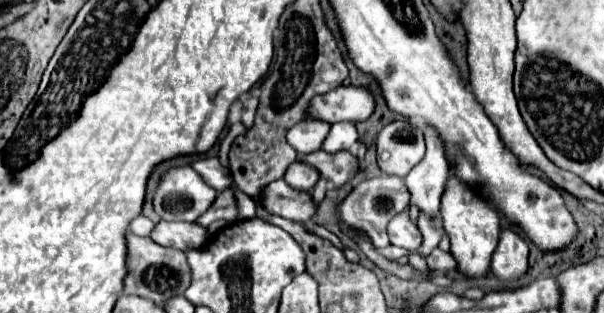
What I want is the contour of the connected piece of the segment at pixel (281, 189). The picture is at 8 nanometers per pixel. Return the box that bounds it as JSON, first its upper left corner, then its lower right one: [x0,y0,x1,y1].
[262,180,318,222]

